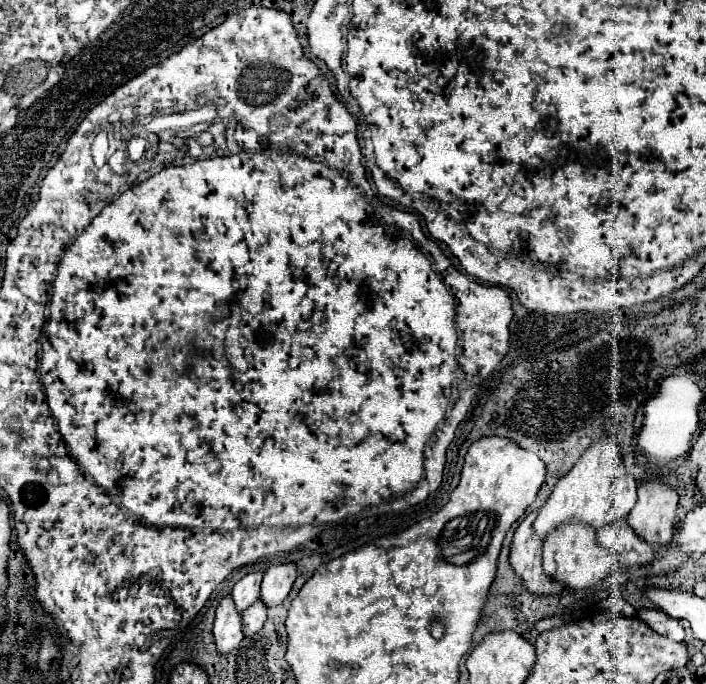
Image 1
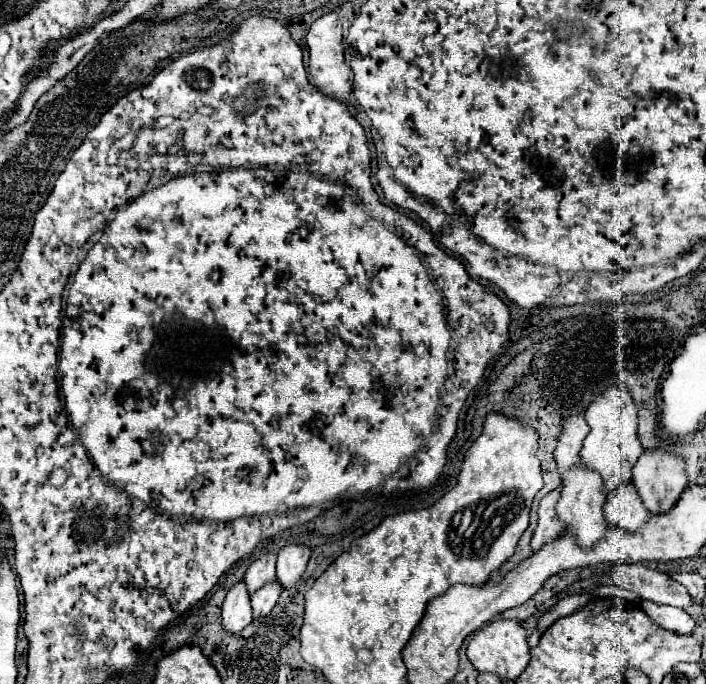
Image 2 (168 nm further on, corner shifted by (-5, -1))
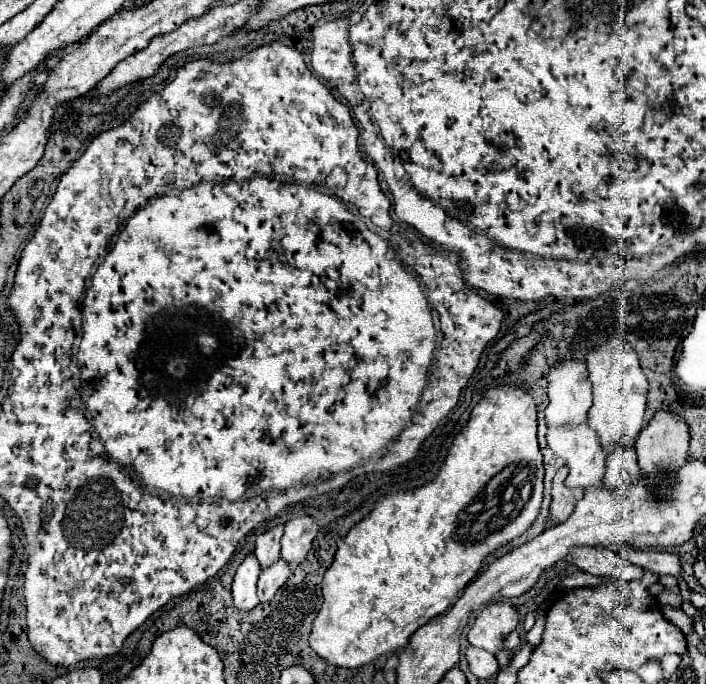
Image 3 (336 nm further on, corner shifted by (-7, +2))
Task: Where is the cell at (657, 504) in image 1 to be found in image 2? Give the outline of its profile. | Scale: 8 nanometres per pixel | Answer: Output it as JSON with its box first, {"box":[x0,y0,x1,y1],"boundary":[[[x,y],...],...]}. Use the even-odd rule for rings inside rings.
{"box":[634,451,688,515],"boundary":[[[664,451],[642,453],[642,457],[634,465],[634,485],[638,489],[638,495],[644,503],[644,507],[648,509],[648,513],[650,515],[664,515],[678,503],[678,499],[682,497],[682,493],[688,487],[684,463],[680,457],[676,457],[672,453],[664,453]]]}

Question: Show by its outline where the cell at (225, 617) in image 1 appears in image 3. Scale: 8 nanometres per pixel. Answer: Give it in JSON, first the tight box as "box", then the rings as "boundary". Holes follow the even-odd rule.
{"box":[232,554,260,610],"boundary":[[[248,554],[238,566],[232,582],[234,606],[240,610],[252,610],[260,600],[256,594],[256,582],[260,576],[260,562],[254,554]]]}

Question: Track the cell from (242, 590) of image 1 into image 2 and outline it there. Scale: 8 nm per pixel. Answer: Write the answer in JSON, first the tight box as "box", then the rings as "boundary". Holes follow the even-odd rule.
{"box":[244,553,276,595],"boundary":[[[268,553],[258,557],[246,571],[244,575],[244,583],[246,583],[246,591],[252,595],[256,593],[260,587],[264,587],[266,583],[274,581],[276,573],[274,573],[274,565],[276,565],[276,555]]]}

